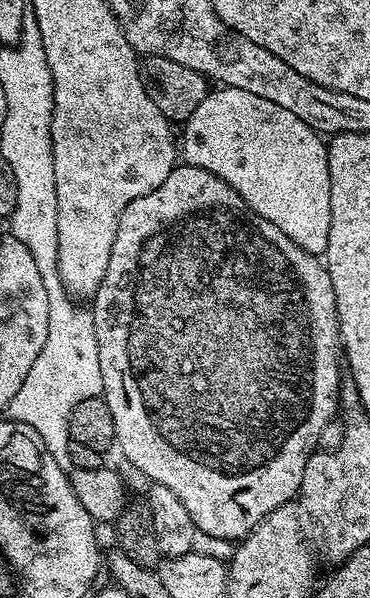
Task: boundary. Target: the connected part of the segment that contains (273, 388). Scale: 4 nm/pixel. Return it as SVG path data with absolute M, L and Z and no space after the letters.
M180 162L177 163L170 175L157 188L134 198L126 206L124 213L120 215L118 230L114 238L114 246L110 250L110 266L102 278L100 288L94 293L94 299L91 301L91 303L93 302L92 308L90 307L92 329L98 342L98 366L102 370L102 382L104 383L102 395L104 401L110 406L110 414L114 414L115 443L118 445L118 448L120 444L125 458L138 471L145 472L149 476L149 481L161 484L162 486L170 486L170 490L174 490L174 494L178 494L178 498L182 498L182 506L186 506L190 518L196 523L197 533L204 535L205 532L206 535L213 536L216 540L239 541L241 538L247 536L265 516L270 515L273 508L281 507L282 502L287 501L284 499L287 498L288 492L295 493L297 491L298 478L304 473L304 461L309 455L310 447L308 448L307 442L296 431L303 426L308 412L333 411L335 413L338 408L337 377L328 376L328 372L324 368L320 368L316 372L315 366L312 365L316 360L316 356L312 353L312 328L308 325L308 300L304 297L304 260L306 261L304 249L297 246L290 238L281 236L278 226L274 226L274 222L266 222L257 212L251 211L248 205L241 201L239 194L233 188L229 188L226 181L218 178L213 172L207 172L204 168L196 168L193 164Z

